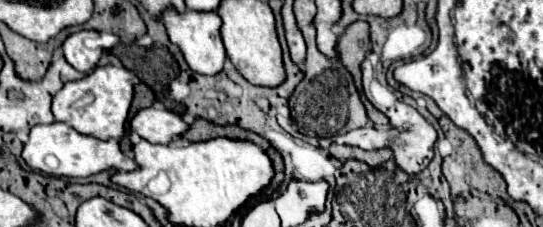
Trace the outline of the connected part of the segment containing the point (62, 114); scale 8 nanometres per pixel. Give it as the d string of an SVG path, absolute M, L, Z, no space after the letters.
M106 65L106 67L96 67L90 75L86 75L80 81L70 81L64 85L52 101L52 113L56 121L68 123L74 127L78 133L92 135L98 139L122 139L126 137L126 121L134 97L134 73L116 67L116 65Z

